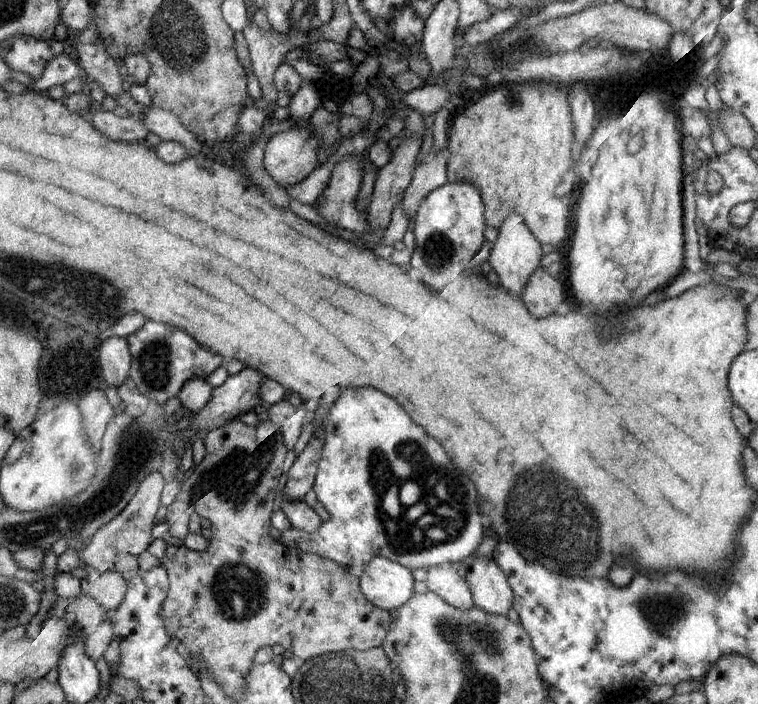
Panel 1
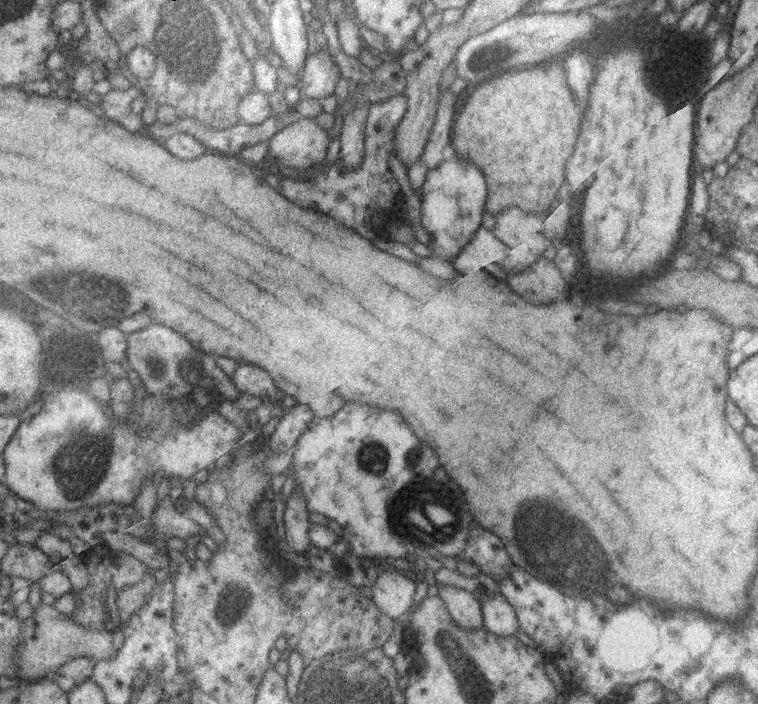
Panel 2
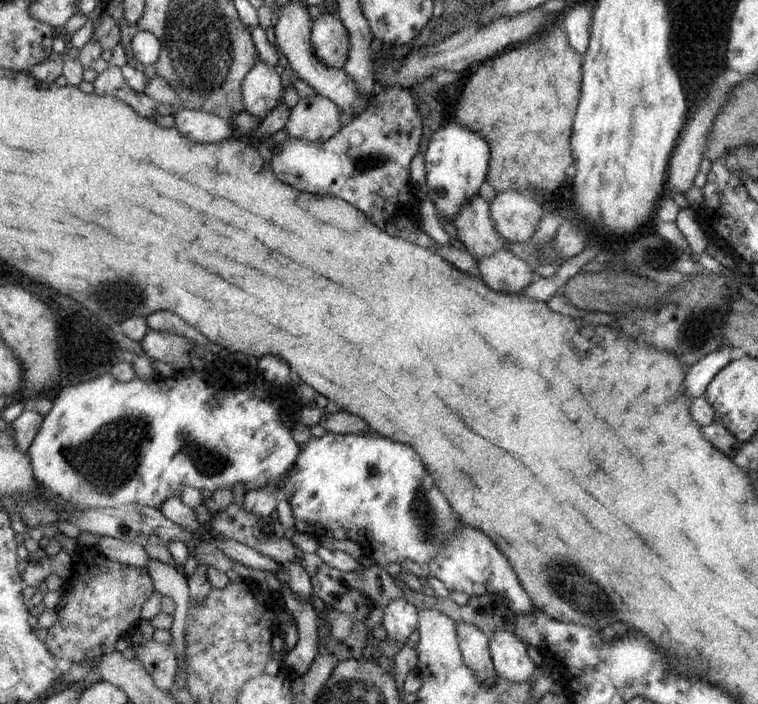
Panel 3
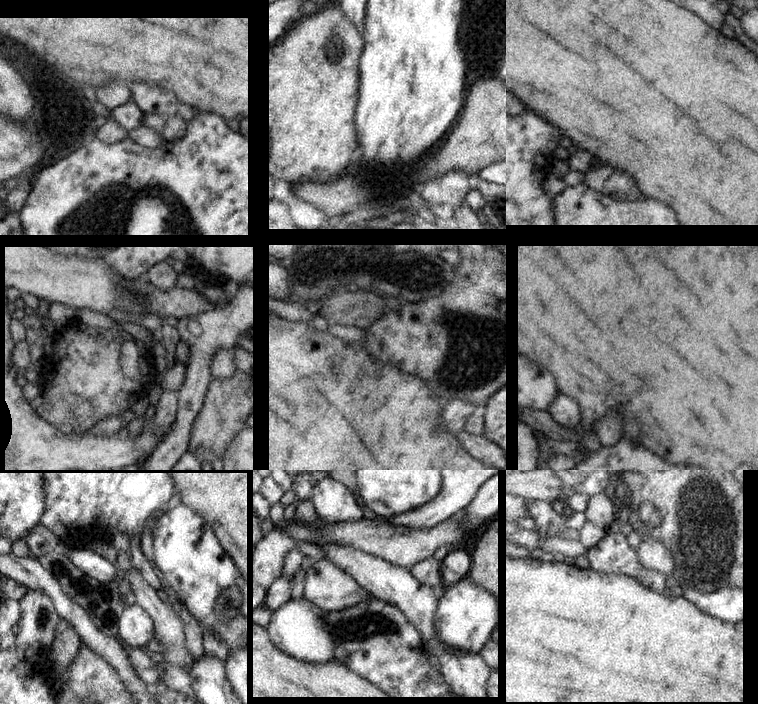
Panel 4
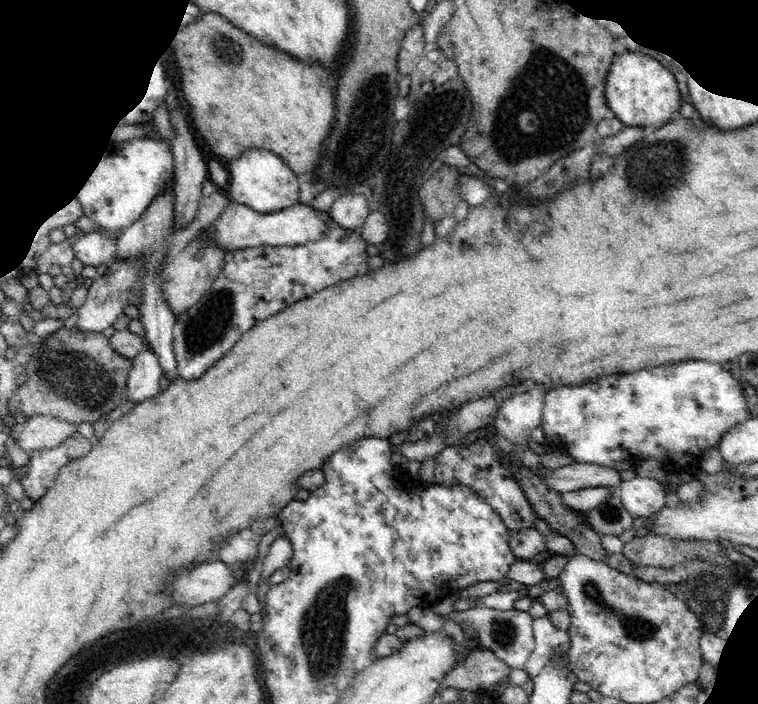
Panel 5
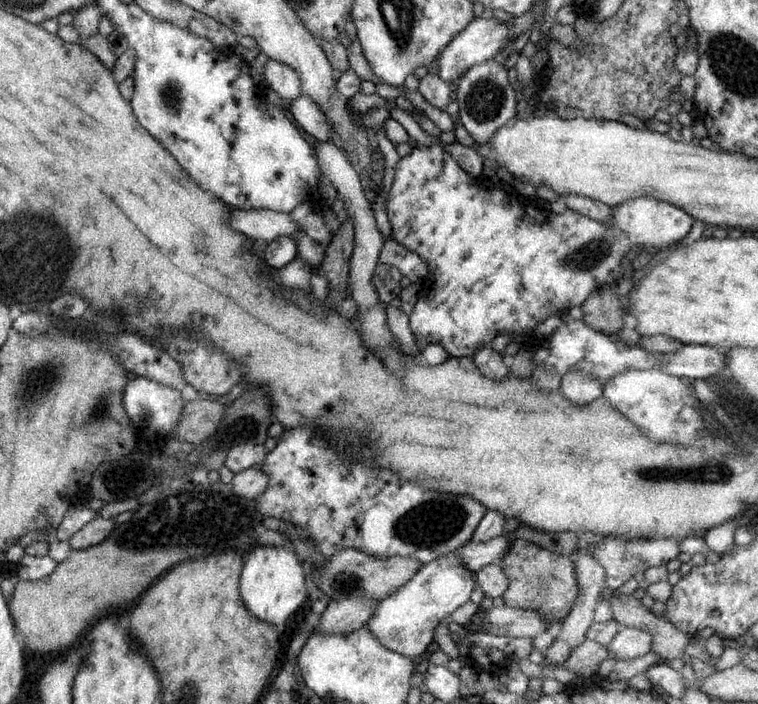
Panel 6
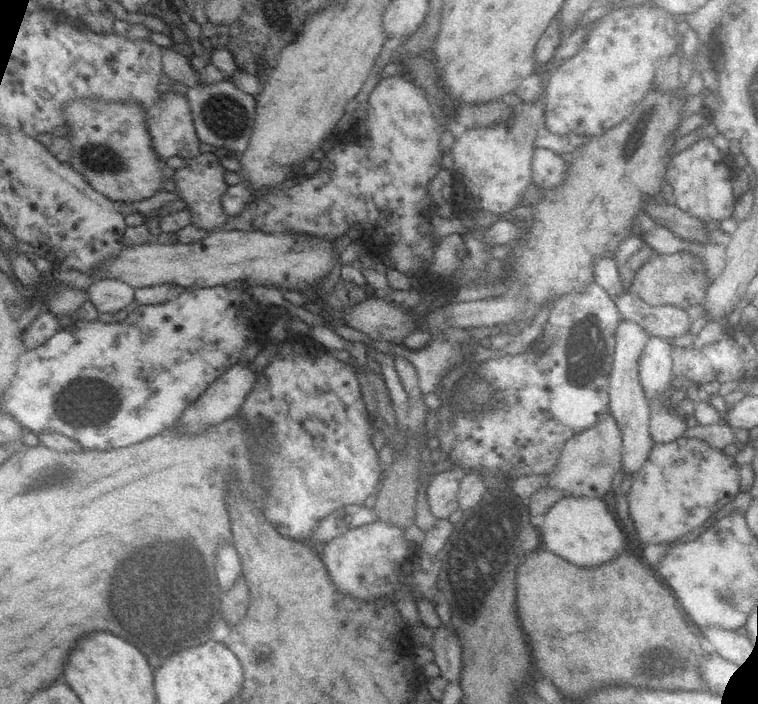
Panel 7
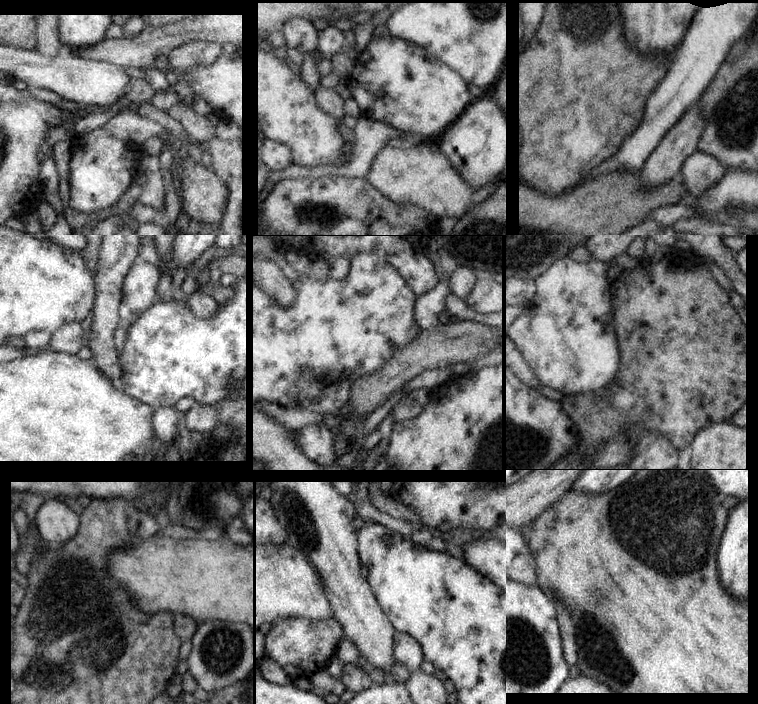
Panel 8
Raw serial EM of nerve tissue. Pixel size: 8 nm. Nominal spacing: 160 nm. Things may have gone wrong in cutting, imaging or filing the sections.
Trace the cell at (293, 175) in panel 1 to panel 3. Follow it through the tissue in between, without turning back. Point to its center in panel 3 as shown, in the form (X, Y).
(315, 119)

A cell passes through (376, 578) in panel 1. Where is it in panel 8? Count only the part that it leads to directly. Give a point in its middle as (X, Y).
(428, 692)

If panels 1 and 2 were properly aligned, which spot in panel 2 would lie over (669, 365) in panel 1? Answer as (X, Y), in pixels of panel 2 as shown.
(669, 367)

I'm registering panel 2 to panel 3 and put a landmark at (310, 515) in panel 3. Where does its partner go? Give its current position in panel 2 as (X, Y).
(310, 499)

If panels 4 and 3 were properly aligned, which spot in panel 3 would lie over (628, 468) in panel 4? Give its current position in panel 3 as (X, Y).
(628, 699)

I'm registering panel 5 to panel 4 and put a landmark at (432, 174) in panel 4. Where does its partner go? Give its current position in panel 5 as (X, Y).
(391, 43)

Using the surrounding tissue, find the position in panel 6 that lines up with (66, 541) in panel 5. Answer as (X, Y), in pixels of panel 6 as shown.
(682, 508)

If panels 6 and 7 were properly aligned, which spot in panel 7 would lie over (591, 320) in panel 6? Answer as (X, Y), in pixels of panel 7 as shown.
(476, 120)

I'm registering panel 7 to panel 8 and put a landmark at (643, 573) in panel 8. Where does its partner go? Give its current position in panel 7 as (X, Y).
(114, 549)

